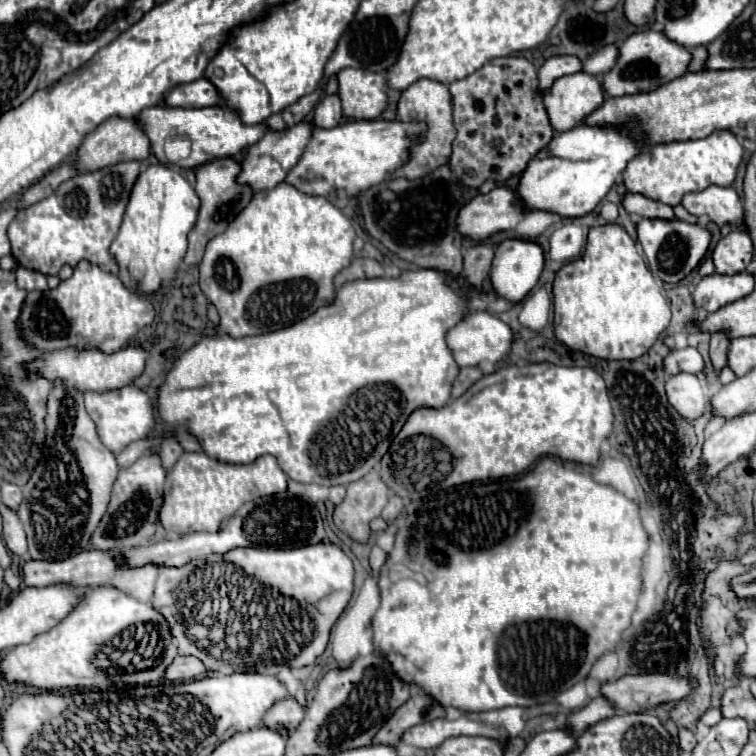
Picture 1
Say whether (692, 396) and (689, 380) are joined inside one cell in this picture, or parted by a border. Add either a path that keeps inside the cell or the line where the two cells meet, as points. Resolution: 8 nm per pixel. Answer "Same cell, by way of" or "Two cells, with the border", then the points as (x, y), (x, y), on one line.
Same cell, by way of (690, 388)

